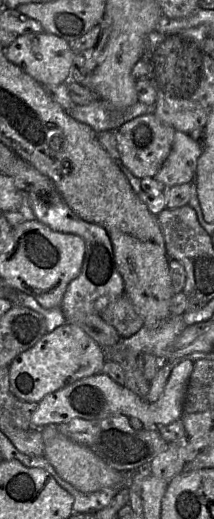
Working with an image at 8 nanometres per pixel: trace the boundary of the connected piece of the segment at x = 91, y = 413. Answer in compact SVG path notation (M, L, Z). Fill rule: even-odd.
M185 360L170 373L165 388L154 403L138 397L132 391L114 382L103 372L79 379L43 397L31 416L31 428L42 428L69 422L72 419L103 419L111 415L136 417L146 425L167 425L179 420L183 414L183 404L187 385L194 368L193 361Z

